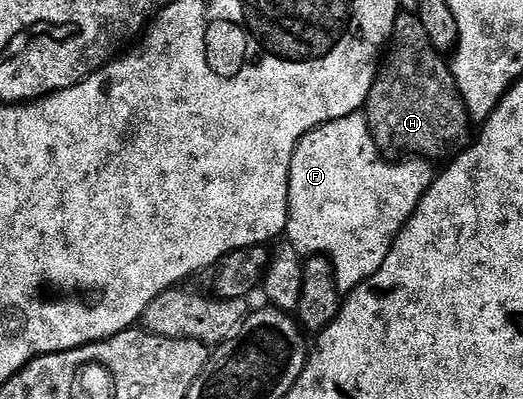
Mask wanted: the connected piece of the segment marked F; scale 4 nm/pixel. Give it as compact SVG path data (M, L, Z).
M358 113L339 117L311 129L297 143L289 166L289 216L284 238L298 256L324 255L333 263L337 290L354 291L383 265L393 239L415 213L419 201L434 181L434 164L424 157L413 157L409 163L390 161L373 140L369 122Z

